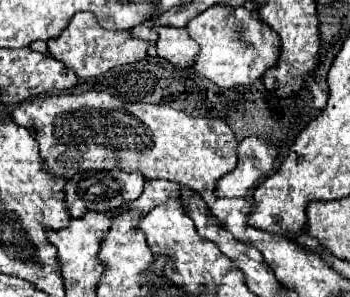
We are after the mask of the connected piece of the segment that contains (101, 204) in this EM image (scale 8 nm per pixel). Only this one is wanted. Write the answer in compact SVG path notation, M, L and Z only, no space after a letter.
M119 168L113 170L91 170L75 174L65 186L65 202L69 204L69 212L73 218L81 218L87 212L109 212L111 208L119 208L137 200L143 192L145 178L139 172L123 172Z

